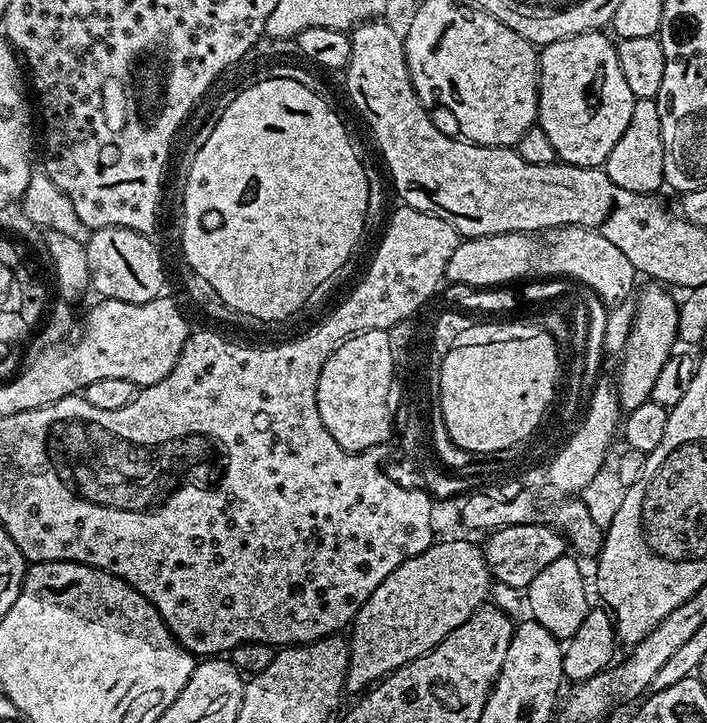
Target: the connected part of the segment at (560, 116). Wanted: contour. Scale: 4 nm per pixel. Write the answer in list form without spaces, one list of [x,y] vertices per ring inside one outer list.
[[[603,31],[583,32],[570,38],[562,38],[560,42],[550,42],[539,49],[540,57],[540,89],[538,90],[538,127],[546,130],[546,138],[554,146],[557,161],[583,168],[599,168],[606,162],[610,150],[622,138],[626,126],[630,122],[630,114],[634,114],[634,94],[630,94],[630,86],[626,78],[622,78],[622,66],[618,66],[616,44],[604,37]]]

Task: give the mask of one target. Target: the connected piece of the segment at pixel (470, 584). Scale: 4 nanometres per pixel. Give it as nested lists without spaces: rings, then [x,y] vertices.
[[[468,540],[434,542],[422,554],[402,562],[366,598],[350,625],[345,689],[363,693],[394,670],[434,650],[438,642],[485,607],[488,587],[493,584],[483,547]]]

